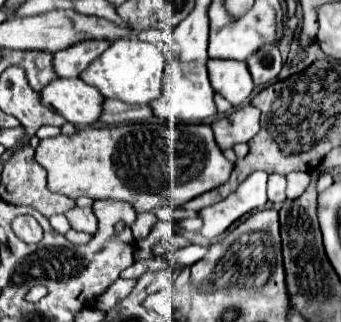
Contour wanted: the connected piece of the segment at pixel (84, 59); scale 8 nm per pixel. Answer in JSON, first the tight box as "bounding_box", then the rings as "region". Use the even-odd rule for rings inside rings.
{"bounding_box":[52,39,110,77],"region":[[[90,39],[70,45],[68,49],[56,51],[52,59],[54,73],[58,77],[78,77],[80,71],[84,71],[102,51],[110,45],[106,39]]]}

